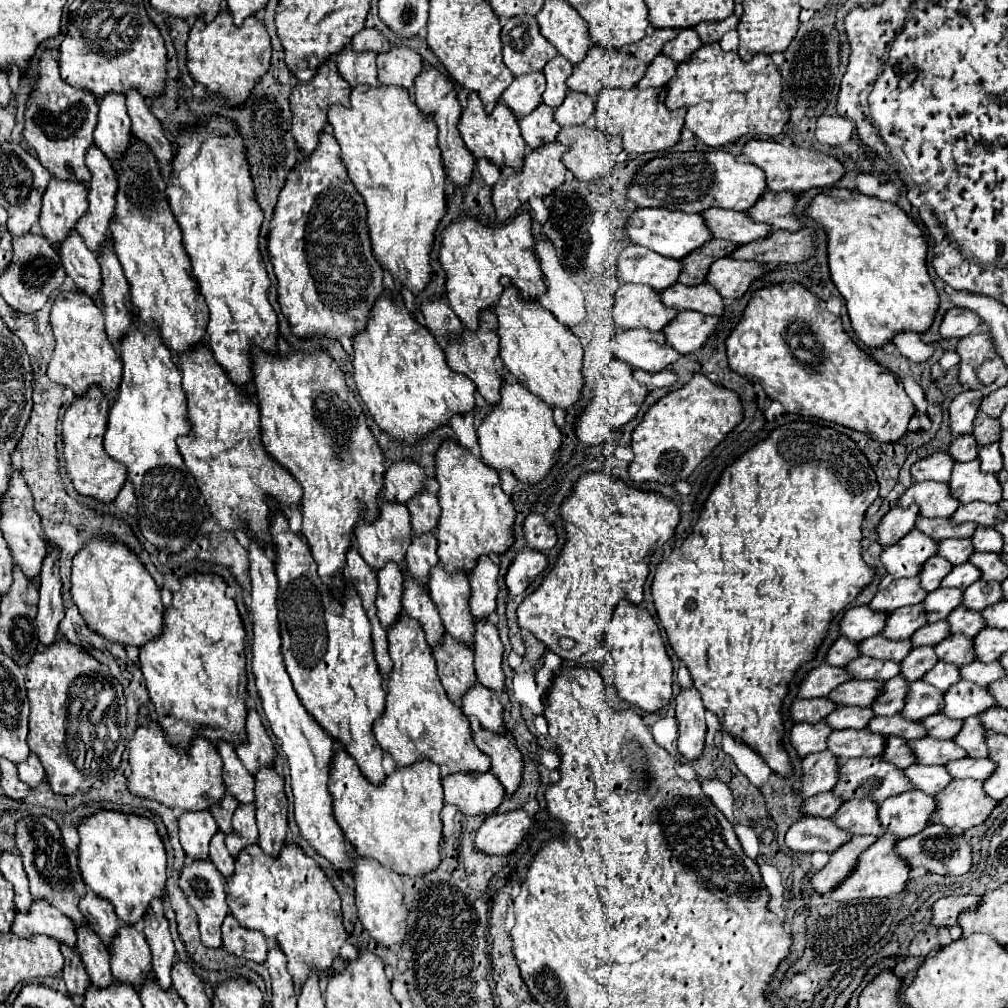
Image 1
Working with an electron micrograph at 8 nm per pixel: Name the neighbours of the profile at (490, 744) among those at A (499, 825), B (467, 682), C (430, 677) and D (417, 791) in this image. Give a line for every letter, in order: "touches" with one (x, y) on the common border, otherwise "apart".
A: apart
B: apart
C: touches (482, 751)
D: apart

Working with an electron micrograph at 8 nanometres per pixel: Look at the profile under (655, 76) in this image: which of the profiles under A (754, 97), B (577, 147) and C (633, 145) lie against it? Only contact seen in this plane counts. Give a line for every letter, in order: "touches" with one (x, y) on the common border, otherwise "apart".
A: touches (672, 77)
B: apart
C: touches (649, 88)

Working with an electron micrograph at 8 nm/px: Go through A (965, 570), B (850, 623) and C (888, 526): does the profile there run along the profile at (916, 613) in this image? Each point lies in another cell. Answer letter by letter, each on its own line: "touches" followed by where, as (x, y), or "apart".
A: apart
B: touches (885, 623)
C: apart

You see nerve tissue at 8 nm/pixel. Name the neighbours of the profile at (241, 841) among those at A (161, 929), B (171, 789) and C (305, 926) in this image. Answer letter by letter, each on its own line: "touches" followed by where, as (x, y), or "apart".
A: apart
B: apart
C: touches (244, 848)

